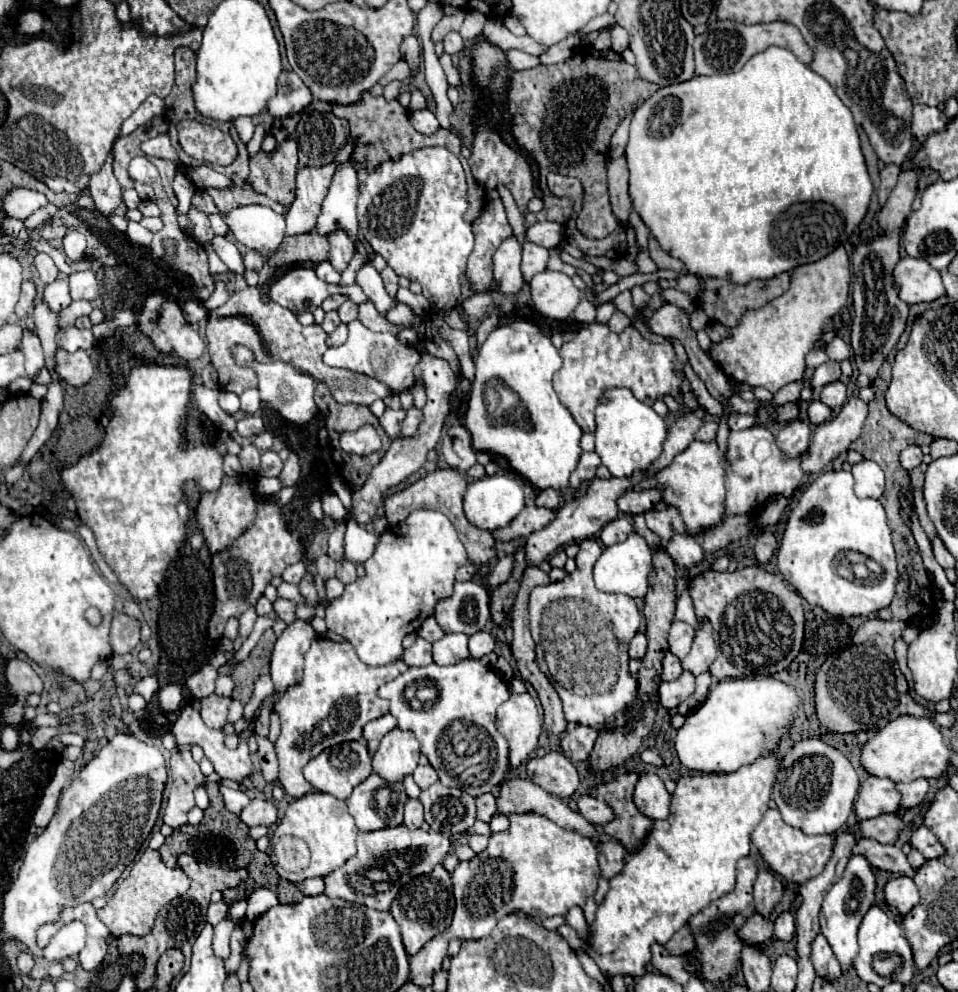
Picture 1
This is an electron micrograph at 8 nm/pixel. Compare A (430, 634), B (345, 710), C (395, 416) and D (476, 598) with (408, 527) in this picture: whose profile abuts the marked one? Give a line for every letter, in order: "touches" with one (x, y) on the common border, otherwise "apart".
A: touches (423, 620)
B: touches (366, 663)
C: apart
D: touches (443, 597)

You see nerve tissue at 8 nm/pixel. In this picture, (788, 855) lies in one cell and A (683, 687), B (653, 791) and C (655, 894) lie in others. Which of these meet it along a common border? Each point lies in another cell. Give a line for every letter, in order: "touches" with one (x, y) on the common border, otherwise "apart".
A: apart
B: apart
C: touches (757, 825)

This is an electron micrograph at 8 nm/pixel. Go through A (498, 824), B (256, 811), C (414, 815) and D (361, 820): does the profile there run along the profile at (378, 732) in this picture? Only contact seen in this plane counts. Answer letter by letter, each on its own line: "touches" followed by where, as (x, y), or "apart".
A: apart
B: apart
C: apart
D: apart

